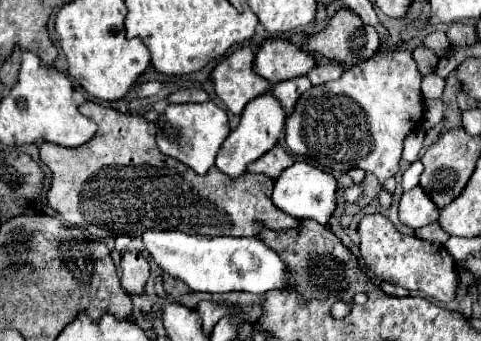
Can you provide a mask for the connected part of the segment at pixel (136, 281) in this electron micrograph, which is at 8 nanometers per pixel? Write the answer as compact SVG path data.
M124 252L122 254L122 278L120 284L126 292L142 292L148 276L150 276L150 264L140 252Z

